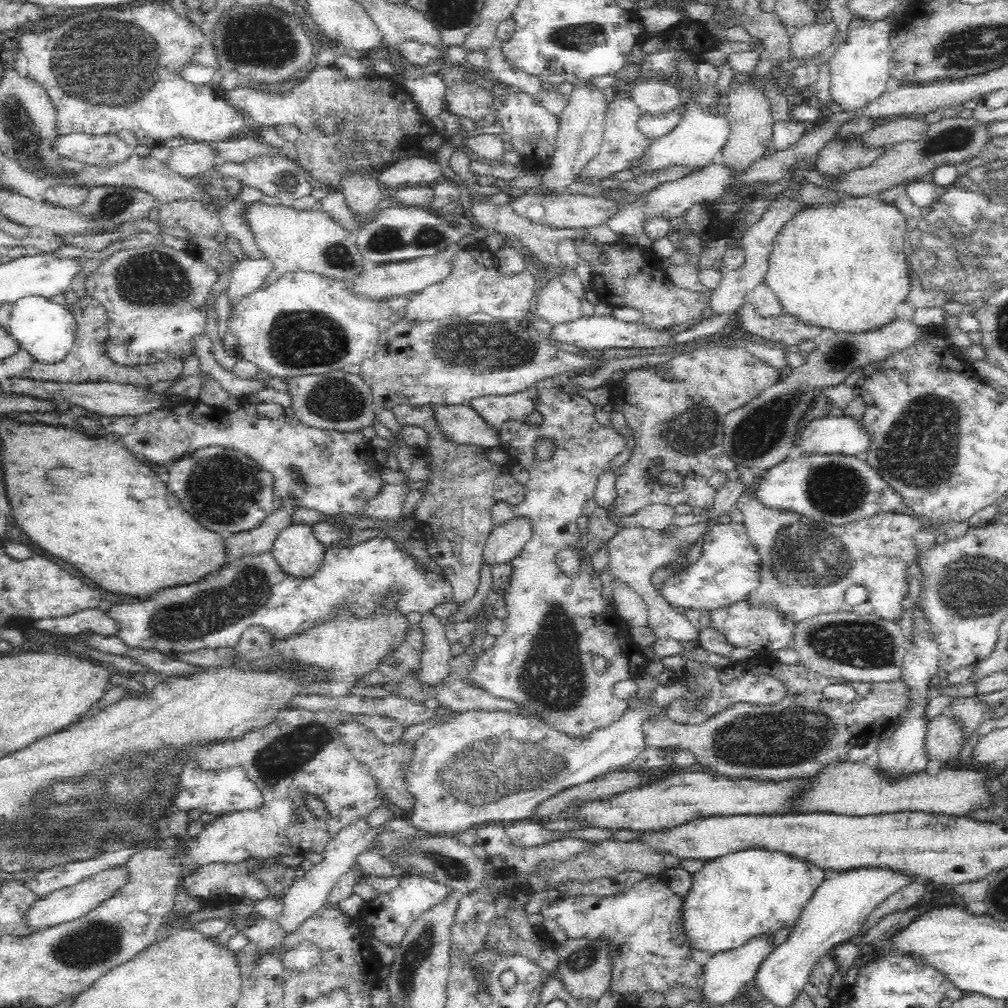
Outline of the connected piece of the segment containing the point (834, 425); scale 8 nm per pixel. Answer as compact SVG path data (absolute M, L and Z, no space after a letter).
M826 416L808 423L799 446L805 452L856 456L870 446L868 429L861 419L853 416Z

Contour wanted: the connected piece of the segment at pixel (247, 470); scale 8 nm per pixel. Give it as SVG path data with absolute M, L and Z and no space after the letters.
M221 446L196 450L168 468L172 490L208 530L231 536L258 528L276 506L274 477L246 453Z

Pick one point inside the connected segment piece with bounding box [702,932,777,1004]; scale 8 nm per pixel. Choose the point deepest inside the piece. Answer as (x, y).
(726, 972)

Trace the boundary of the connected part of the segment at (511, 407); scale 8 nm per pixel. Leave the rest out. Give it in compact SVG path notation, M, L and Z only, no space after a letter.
M533 386L524 388L521 392L507 396L482 396L472 398L469 402L490 424L501 428L502 422L515 418L524 422L526 412L535 408L536 390Z

